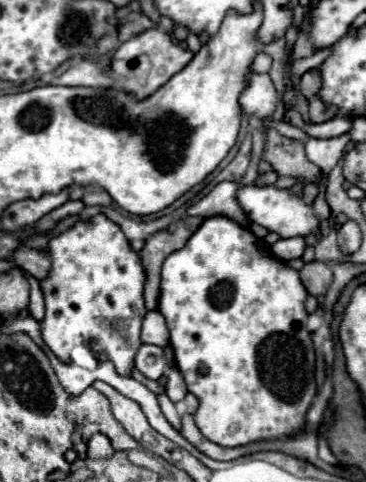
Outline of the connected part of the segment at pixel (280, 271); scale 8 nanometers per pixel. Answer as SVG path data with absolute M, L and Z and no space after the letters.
M210 217L202 221L202 227L198 227L198 231L188 239L188 243L180 249L174 251L162 265L162 283L160 283L160 303L158 303L158 311L166 317L168 323L168 331L170 331L170 345L172 345L172 337L174 337L174 357L176 357L176 365L184 375L184 381L188 385L188 391L192 395L196 395L196 399L200 401L198 411L194 413L196 425L202 431L202 435L206 435L210 441L222 445L222 447L238 447L238 445L246 445L250 441L258 441L258 439L278 439L282 435L290 437L296 431L304 429L304 417L308 407L314 401L316 395L316 381L314 381L314 347L312 347L312 339L310 339L310 331L306 329L306 321L308 321L308 313L304 309L304 301L308 297L298 271L288 267L284 261L276 259L270 253L262 253L256 249L256 235L246 229L240 227L238 223L234 223L228 217Z

